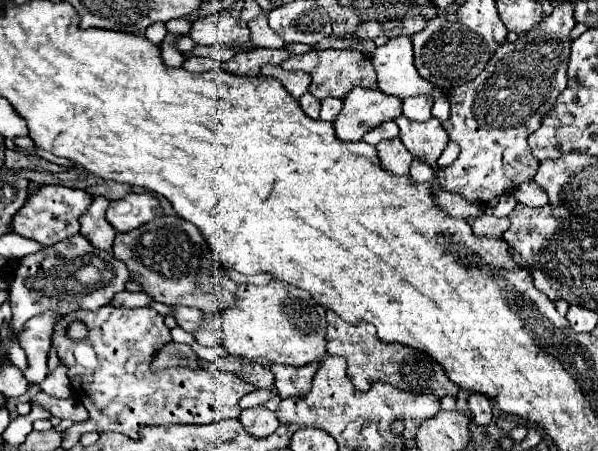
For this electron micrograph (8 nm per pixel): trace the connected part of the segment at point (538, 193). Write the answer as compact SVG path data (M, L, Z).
M534 181L522 183L514 191L514 197L516 197L518 203L524 203L526 207L542 207L542 205L546 205L546 193L542 189L538 189L538 185Z

